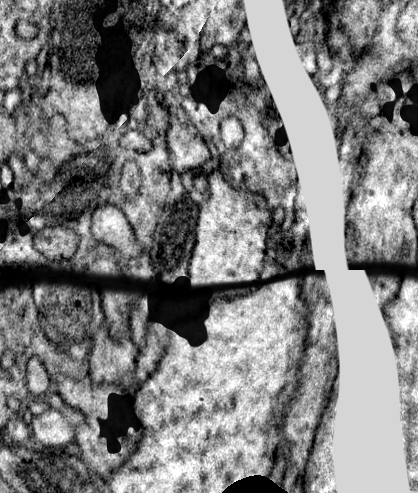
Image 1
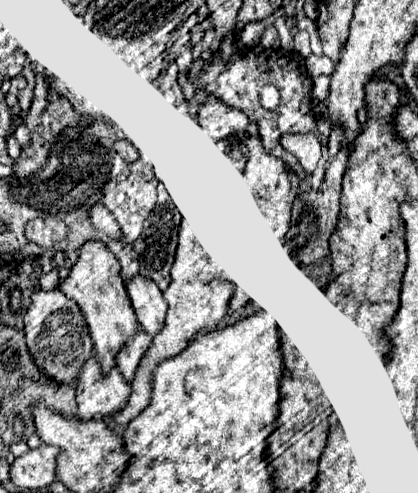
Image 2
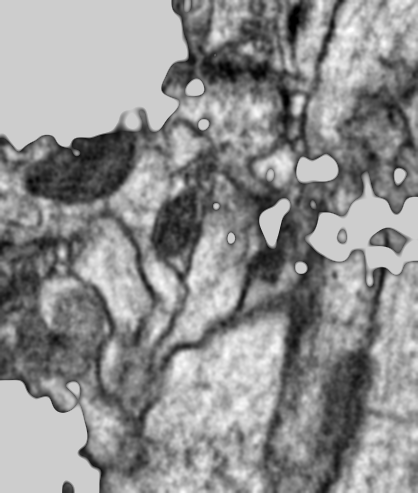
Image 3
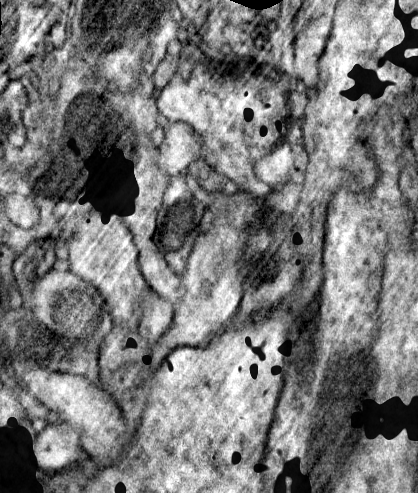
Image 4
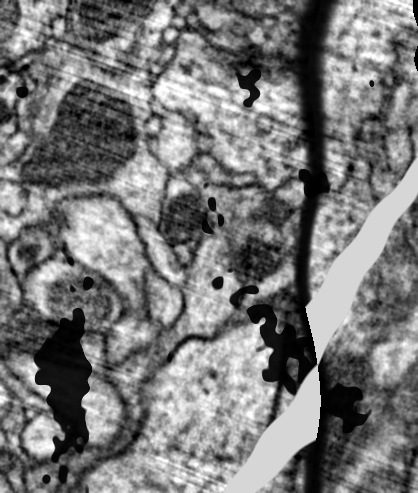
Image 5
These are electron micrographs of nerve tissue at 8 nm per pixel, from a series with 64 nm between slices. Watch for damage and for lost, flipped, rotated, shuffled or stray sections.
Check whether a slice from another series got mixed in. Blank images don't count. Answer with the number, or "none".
none

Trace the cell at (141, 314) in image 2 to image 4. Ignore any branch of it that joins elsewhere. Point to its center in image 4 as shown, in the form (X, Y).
(163, 281)

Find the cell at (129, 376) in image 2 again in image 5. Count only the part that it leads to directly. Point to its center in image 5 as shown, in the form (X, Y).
(165, 302)

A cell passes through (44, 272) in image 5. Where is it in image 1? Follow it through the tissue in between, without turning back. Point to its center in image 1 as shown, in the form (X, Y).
(68, 302)

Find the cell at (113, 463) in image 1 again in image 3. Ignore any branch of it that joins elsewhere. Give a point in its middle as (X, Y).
(111, 440)

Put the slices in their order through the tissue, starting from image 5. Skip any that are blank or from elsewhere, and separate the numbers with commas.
5, 4, 3, 2, 1

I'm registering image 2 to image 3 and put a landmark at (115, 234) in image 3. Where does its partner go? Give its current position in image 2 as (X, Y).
(98, 246)

